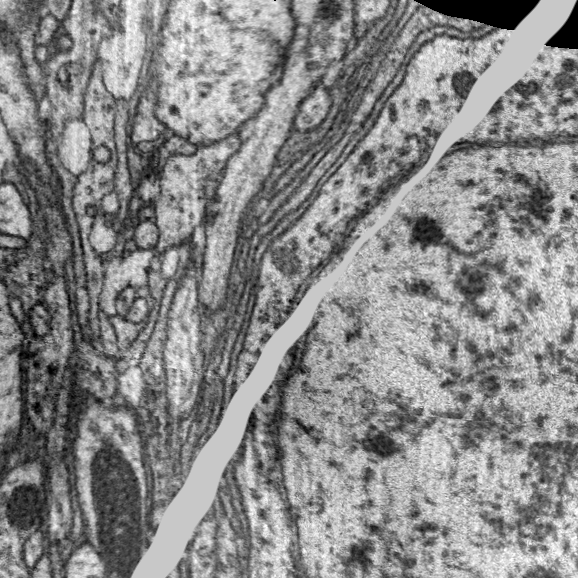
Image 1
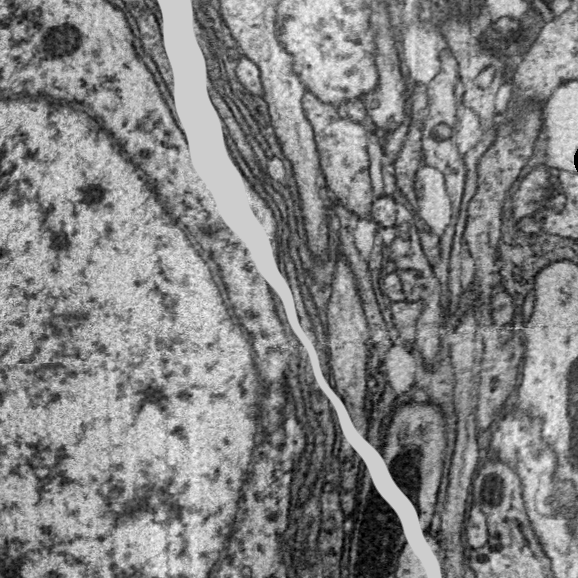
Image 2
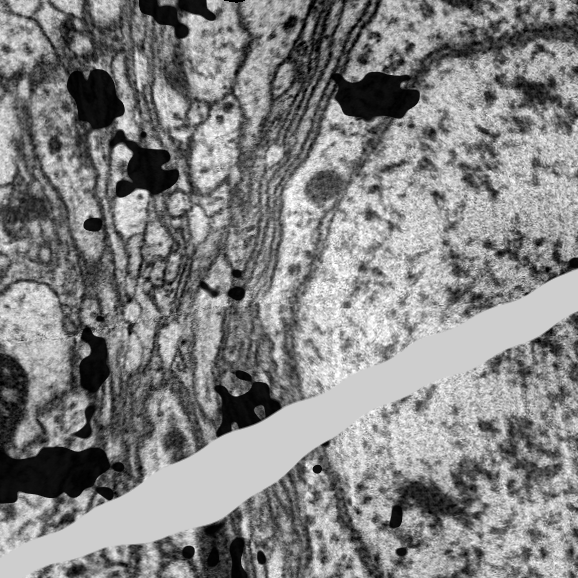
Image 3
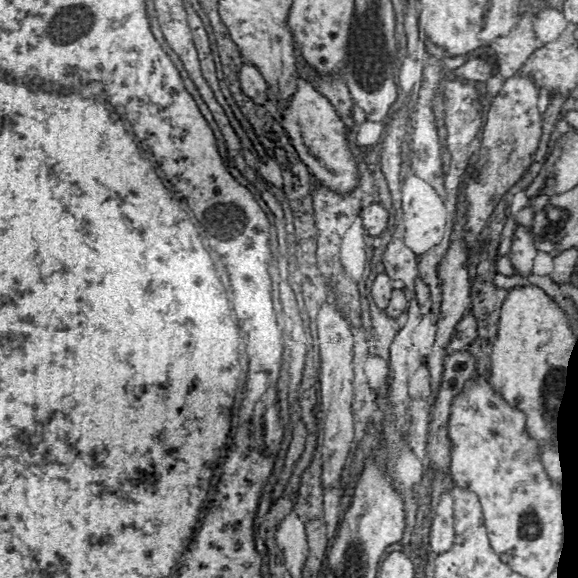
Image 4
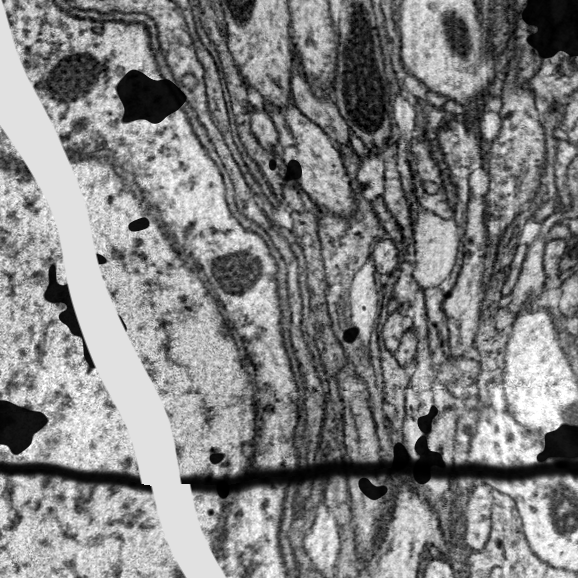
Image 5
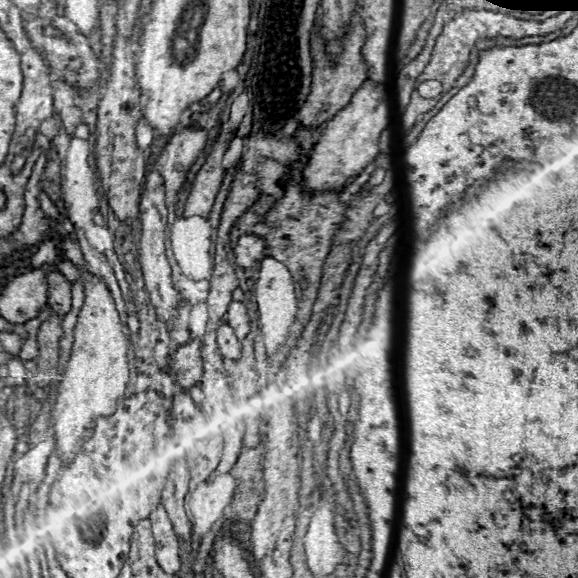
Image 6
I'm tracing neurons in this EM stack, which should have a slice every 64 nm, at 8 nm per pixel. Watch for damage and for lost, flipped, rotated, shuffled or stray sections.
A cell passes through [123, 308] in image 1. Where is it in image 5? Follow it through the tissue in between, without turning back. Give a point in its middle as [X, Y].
[407, 349]

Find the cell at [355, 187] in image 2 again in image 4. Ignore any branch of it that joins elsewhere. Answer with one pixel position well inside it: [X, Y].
[317, 135]

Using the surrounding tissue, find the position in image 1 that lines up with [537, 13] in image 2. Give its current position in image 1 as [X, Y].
[24, 18]

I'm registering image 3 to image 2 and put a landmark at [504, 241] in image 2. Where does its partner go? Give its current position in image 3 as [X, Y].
[68, 251]

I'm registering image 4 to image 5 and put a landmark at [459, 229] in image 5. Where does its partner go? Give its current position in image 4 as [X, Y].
[444, 199]

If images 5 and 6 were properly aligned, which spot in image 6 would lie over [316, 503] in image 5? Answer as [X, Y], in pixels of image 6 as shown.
[325, 519]

